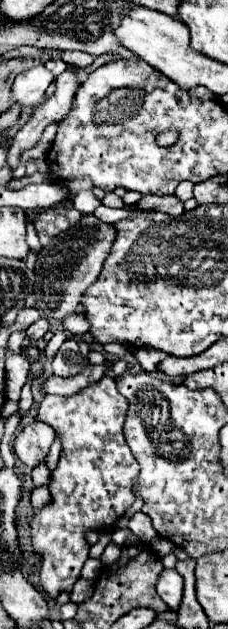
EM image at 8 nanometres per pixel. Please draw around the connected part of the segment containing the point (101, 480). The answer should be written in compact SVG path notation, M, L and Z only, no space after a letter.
M103 376L73 396L45 396L37 418L61 434L63 450L49 480L51 500L35 510L29 524L31 546L41 558L41 586L49 598L71 592L89 558L85 532L113 532L115 522L135 502L139 464L135 462L125 436L123 422L129 402L117 388L117 380Z

